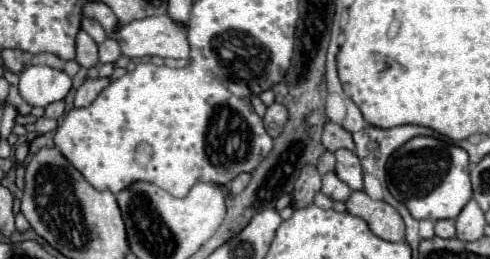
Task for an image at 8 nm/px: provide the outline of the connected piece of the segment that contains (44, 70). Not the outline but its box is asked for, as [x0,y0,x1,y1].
[18,65,72,107]

